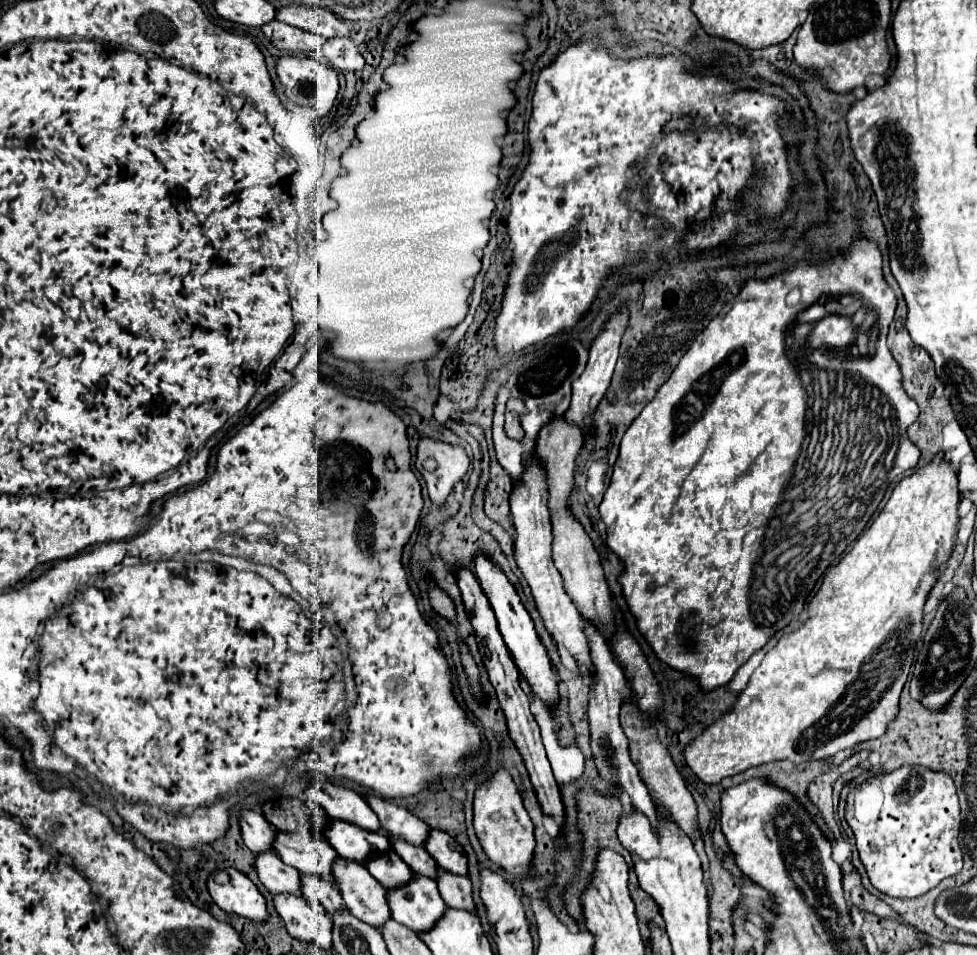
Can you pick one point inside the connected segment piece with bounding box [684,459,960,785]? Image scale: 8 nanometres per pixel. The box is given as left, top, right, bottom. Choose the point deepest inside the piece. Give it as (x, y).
(835, 682)

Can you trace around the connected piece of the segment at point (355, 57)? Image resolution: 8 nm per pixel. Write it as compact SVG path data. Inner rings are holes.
M348 37L340 39L328 39L322 45L322 55L330 61L332 67L342 69L342 71L354 71L360 73L364 67L364 59L358 51L358 47L352 43Z

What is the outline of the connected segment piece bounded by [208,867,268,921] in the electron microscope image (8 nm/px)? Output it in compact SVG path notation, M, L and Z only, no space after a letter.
M228 867L228 875L230 881L226 885L218 885L212 877L208 877L208 891L216 905L228 913L236 913L252 921L264 921L268 917L266 901L258 887L238 869Z

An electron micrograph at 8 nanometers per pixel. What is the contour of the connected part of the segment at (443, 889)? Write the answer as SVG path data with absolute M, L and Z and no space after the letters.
M438 867L436 883L438 883L440 897L444 899L444 903L448 903L448 907L468 909L468 911L476 913L476 907L472 901L472 885L466 875L454 875L454 873Z

